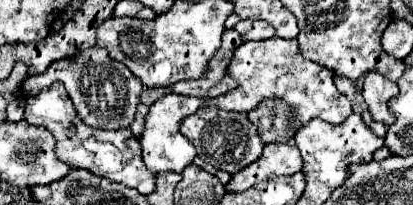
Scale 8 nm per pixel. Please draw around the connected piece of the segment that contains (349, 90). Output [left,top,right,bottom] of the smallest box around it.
[335,79,367,113]

